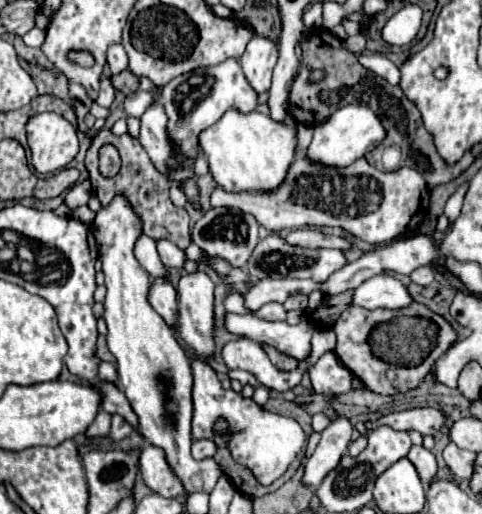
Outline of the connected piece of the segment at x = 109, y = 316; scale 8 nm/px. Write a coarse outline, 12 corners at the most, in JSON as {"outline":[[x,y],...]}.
{"outline":[[126,197],[92,227],[108,349],[138,431],[188,495],[222,471],[190,455],[192,367],[148,303]]}

